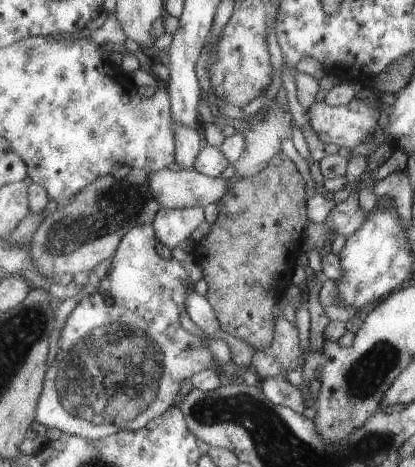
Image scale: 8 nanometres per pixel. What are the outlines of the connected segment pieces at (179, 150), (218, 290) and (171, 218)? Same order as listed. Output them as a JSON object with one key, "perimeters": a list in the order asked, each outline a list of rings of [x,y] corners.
{"perimeters":[[[[179,122],[174,124],[176,138],[176,163],[182,170],[185,168],[195,168],[197,156],[205,147],[200,128],[189,128]]],[[[279,151],[267,166],[253,178],[239,179],[232,189],[217,203],[217,217],[209,232],[191,250],[192,260],[201,268],[202,278],[207,285],[206,297],[222,329],[253,348],[262,351],[274,341],[276,323],[273,308],[283,296],[295,274],[297,258],[302,252],[302,236],[310,223],[307,218],[307,182],[299,172],[299,166]]],[[[202,206],[162,208],[154,222],[158,242],[169,249],[177,248],[190,238],[203,220],[205,210]]]]}

